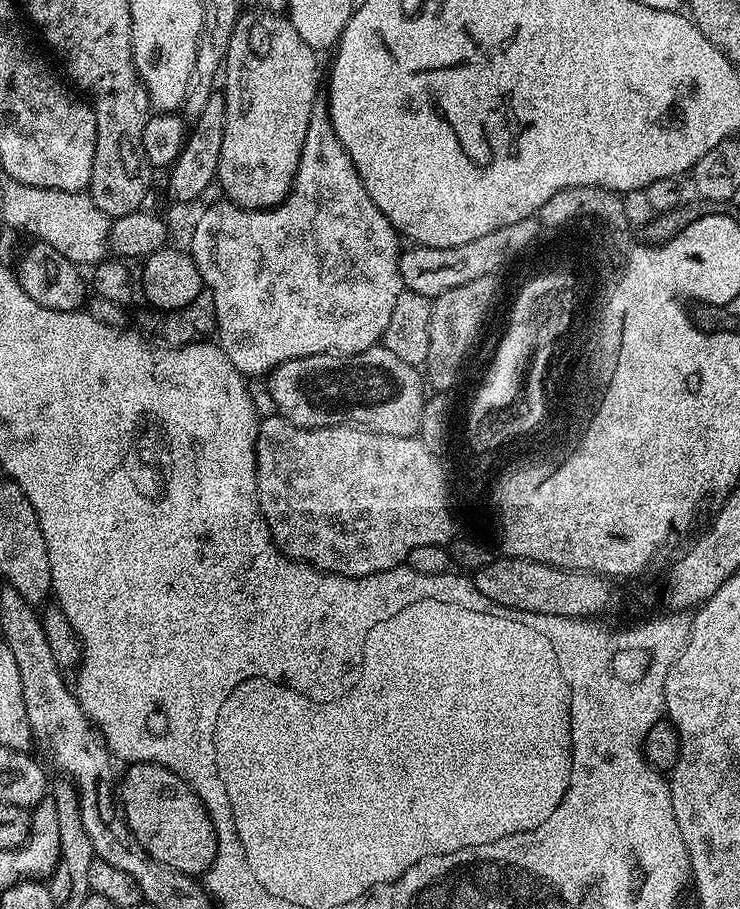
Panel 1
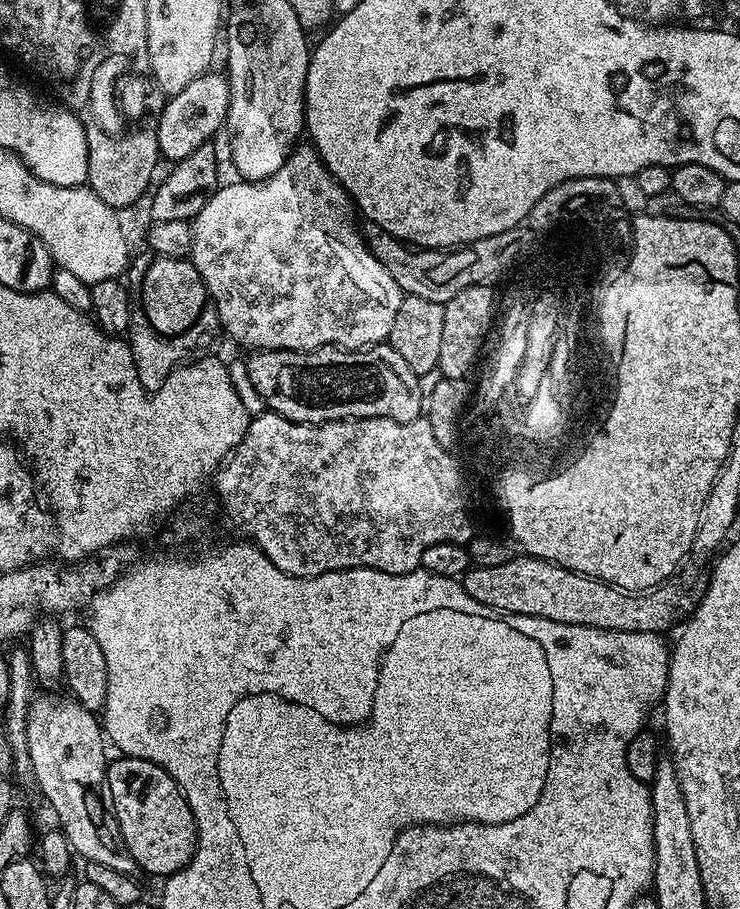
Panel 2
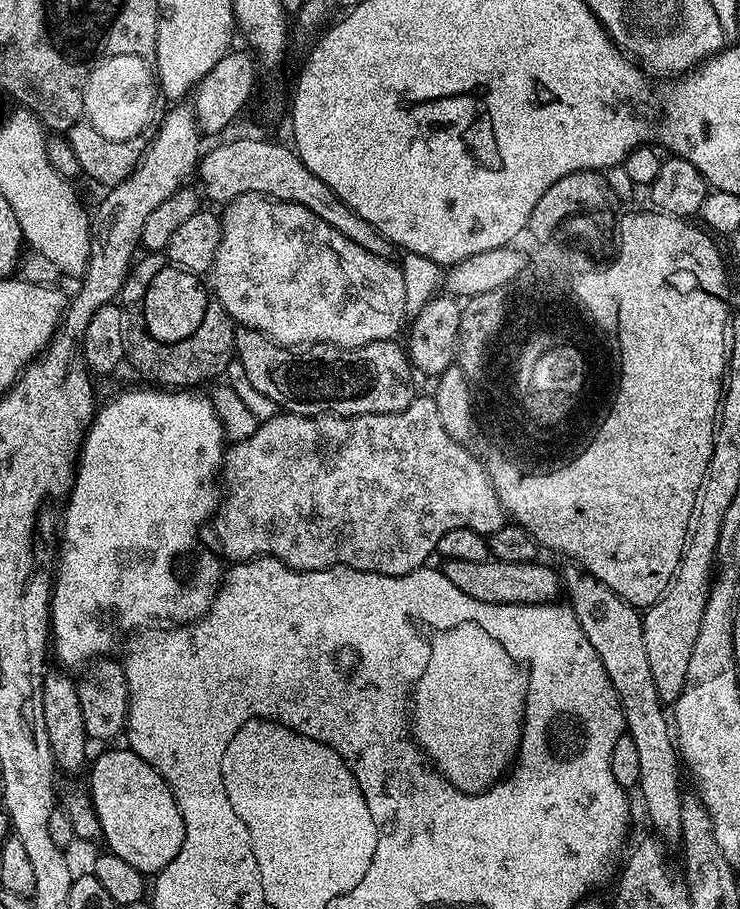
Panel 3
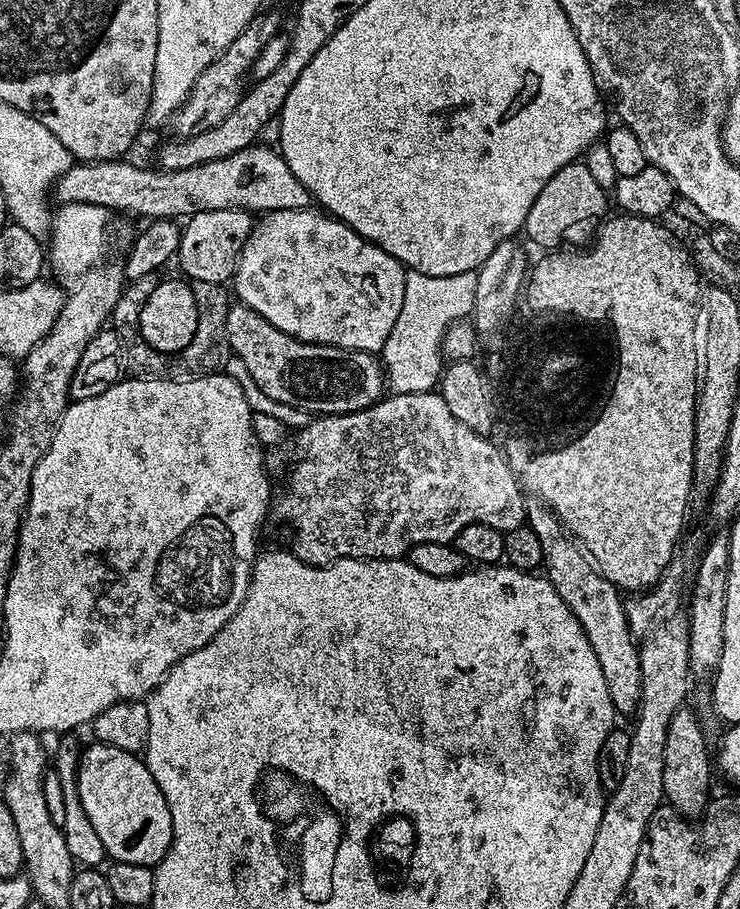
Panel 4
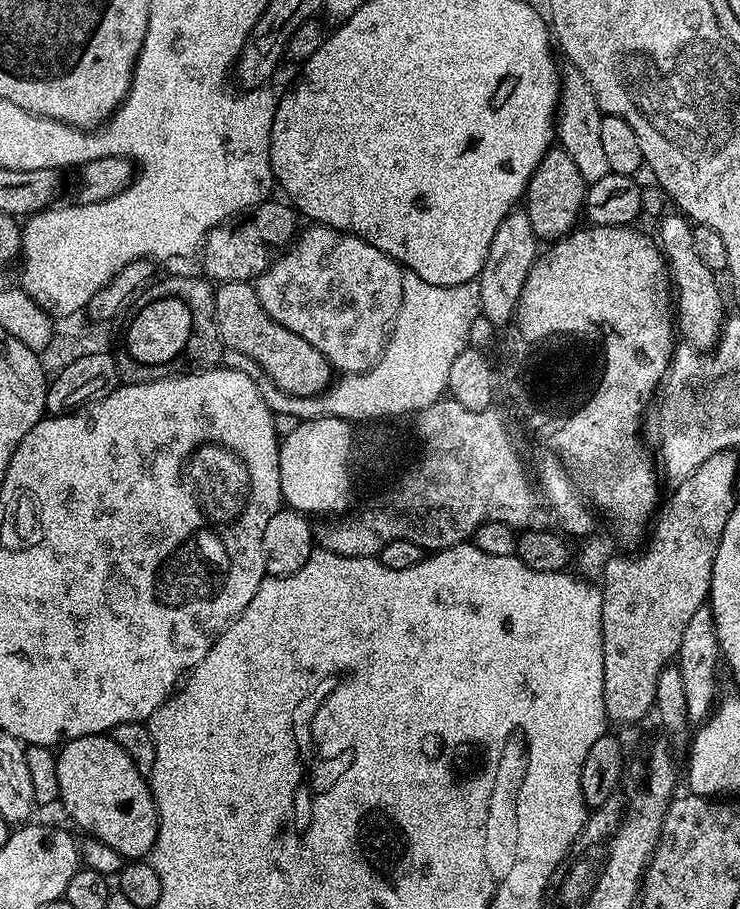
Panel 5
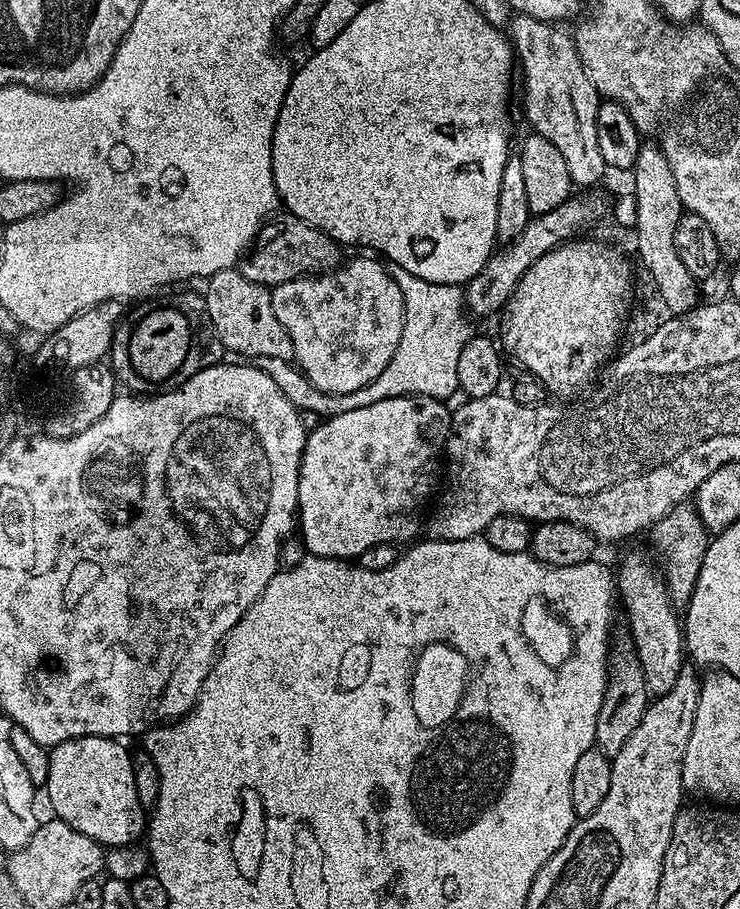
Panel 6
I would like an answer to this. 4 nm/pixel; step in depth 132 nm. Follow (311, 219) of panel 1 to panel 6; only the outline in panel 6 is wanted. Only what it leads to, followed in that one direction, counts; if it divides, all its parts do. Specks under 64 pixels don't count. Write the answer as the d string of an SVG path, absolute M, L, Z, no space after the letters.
M368 254L356 255L360 256L353 260L345 259L332 272L303 276L277 284L271 289L274 318L278 318L286 334L290 334L295 367L304 373L311 384L318 386L318 390L330 394L350 394L374 382L374 378L386 370L386 362L394 358L394 350L398 350L398 338L402 338L406 309L398 282L394 282L387 267L379 259Z

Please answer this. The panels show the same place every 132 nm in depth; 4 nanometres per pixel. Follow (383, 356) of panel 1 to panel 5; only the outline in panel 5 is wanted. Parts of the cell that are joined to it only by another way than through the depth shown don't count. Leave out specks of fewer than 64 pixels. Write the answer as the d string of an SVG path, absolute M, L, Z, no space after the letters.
M249 281L223 282L215 289L215 294L216 324L225 349L238 350L238 354L246 354L246 358L258 362L274 386L291 396L318 396L333 383L332 363L310 346L306 338L298 338L298 334L286 330L286 326L274 322L274 318L266 314L262 302L258 302L256 289Z

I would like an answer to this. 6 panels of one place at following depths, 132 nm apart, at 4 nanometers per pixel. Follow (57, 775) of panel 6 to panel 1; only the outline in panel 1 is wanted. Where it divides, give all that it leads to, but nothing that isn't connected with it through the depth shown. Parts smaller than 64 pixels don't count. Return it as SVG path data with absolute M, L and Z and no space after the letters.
M129 763L124 772L124 781L118 784L118 800L122 805L122 815L134 838L158 862L174 866L188 876L199 877L208 871L216 857L216 827L212 824L209 805L200 801L200 796L187 780L174 774L161 764Z

